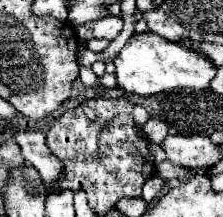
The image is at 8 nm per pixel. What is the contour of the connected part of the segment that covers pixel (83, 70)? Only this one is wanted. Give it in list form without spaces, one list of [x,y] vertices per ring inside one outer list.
[[[79,67],[79,79],[87,87],[97,87],[99,85],[99,77],[89,67]]]

